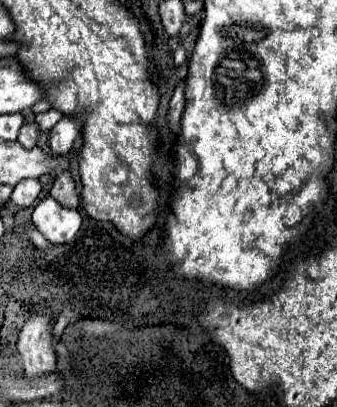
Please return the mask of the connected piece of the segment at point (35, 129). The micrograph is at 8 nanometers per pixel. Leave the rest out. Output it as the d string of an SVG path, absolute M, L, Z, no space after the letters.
M24 123L20 129L20 135L18 135L18 143L26 149L32 149L32 147L36 147L38 139L40 139L40 127L36 123Z

